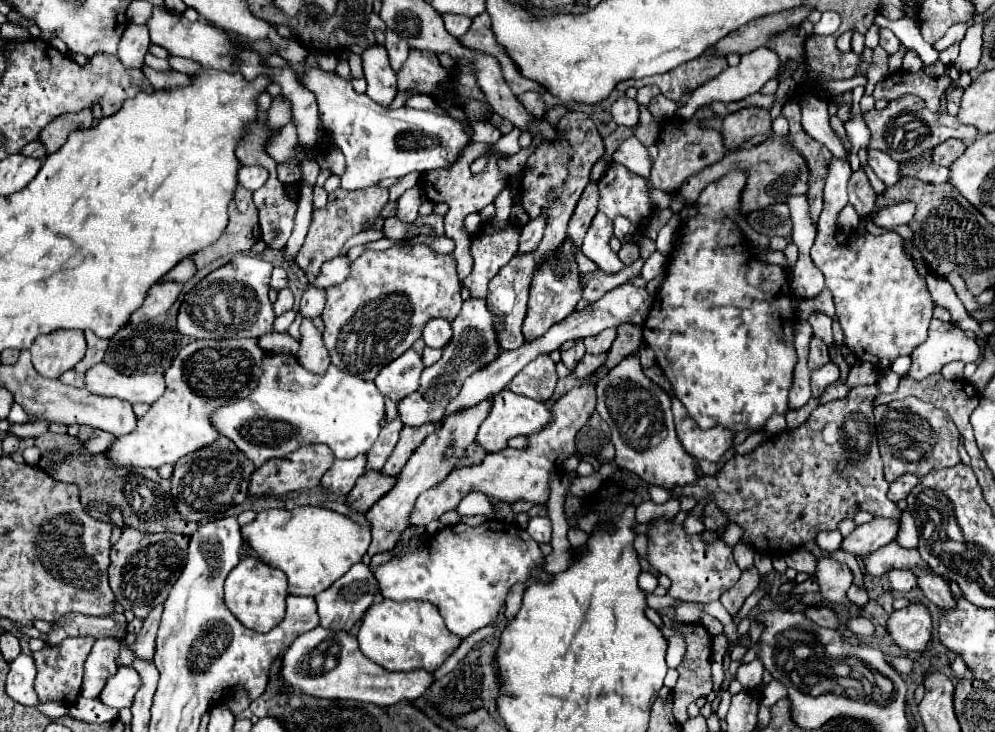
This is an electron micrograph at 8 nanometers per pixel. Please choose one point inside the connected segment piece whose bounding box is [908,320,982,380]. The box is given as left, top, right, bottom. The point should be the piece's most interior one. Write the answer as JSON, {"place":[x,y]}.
{"place":[946,342]}

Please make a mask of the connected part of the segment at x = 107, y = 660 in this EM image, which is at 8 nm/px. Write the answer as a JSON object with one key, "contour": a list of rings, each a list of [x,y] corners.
{"contour":[[[110,638],[96,640],[96,644],[92,646],[92,652],[86,660],[84,684],[82,684],[82,692],[80,692],[84,698],[98,698],[100,690],[104,688],[106,678],[116,672],[118,648],[120,648],[120,642],[114,642]]]}

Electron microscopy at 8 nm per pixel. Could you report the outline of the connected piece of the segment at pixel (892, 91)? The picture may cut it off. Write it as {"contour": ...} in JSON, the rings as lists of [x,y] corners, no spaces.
{"contour":[[[938,60],[936,64],[922,68],[920,72],[898,70],[890,74],[886,80],[876,84],[874,100],[892,102],[900,96],[916,94],[924,98],[930,112],[937,113],[940,110],[940,98],[946,94],[950,84],[952,84],[952,78],[948,74],[948,66],[944,66]]]}

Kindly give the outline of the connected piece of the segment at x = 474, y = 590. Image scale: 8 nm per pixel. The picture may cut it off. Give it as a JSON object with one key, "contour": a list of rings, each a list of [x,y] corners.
{"contour":[[[484,522],[476,528],[466,524],[446,526],[428,540],[428,546],[420,550],[408,550],[398,558],[374,570],[380,592],[390,600],[428,600],[438,606],[452,634],[466,638],[468,634],[488,626],[496,620],[510,586],[528,580],[532,566],[542,566],[544,556],[538,542],[530,534],[512,523],[504,528]]]}

